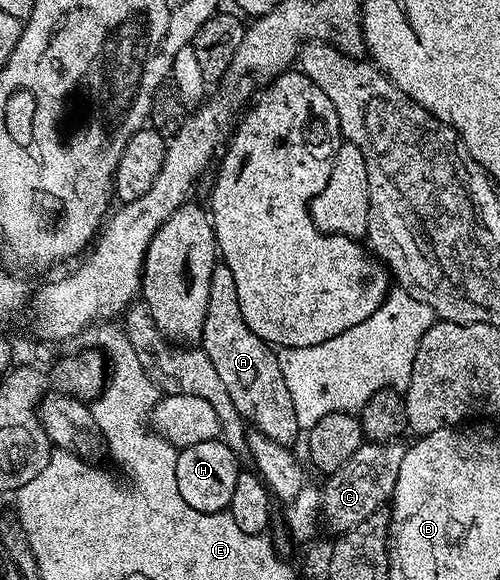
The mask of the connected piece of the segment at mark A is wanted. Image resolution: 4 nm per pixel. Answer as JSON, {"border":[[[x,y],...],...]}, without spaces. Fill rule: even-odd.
{"border":[[[217,263],[210,275],[210,299],[206,303],[202,347],[210,363],[214,363],[214,371],[218,371],[222,383],[226,383],[226,391],[230,391],[230,399],[234,399],[234,407],[245,422],[274,443],[295,446],[296,436],[301,436],[302,430],[298,415],[294,415],[290,387],[286,387],[286,379],[282,379],[282,367],[278,367],[273,346],[250,331],[238,303],[234,275],[223,263]]]}

